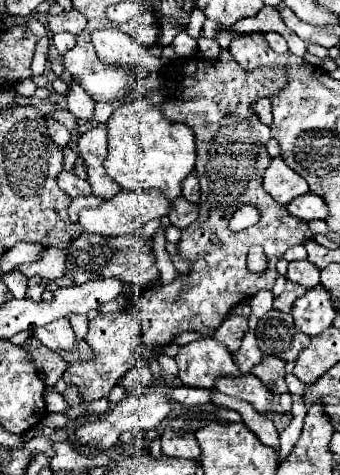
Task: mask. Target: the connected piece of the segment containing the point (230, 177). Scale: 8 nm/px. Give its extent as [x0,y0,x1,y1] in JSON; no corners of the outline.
[63,48,313,402]

